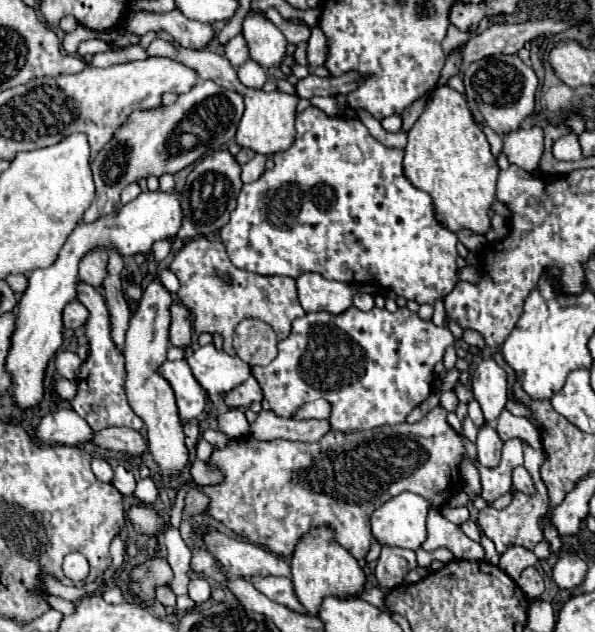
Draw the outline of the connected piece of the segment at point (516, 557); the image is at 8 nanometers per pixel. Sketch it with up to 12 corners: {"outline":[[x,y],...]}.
{"outline":[[510,547],[498,567],[516,581],[538,557],[524,547]]}

